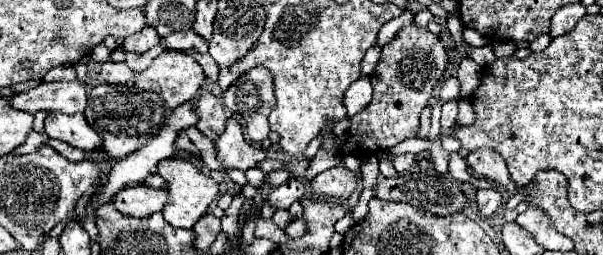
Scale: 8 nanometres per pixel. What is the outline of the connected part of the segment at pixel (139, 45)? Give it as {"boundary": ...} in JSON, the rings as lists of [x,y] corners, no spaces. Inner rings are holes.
{"boundary":[[[143,27],[139,33],[135,33],[135,35],[131,35],[131,37],[125,39],[123,49],[125,49],[125,51],[133,51],[133,53],[145,53],[145,51],[149,51],[151,47],[155,47],[159,41],[161,41],[161,37],[157,35],[155,29]]]}

